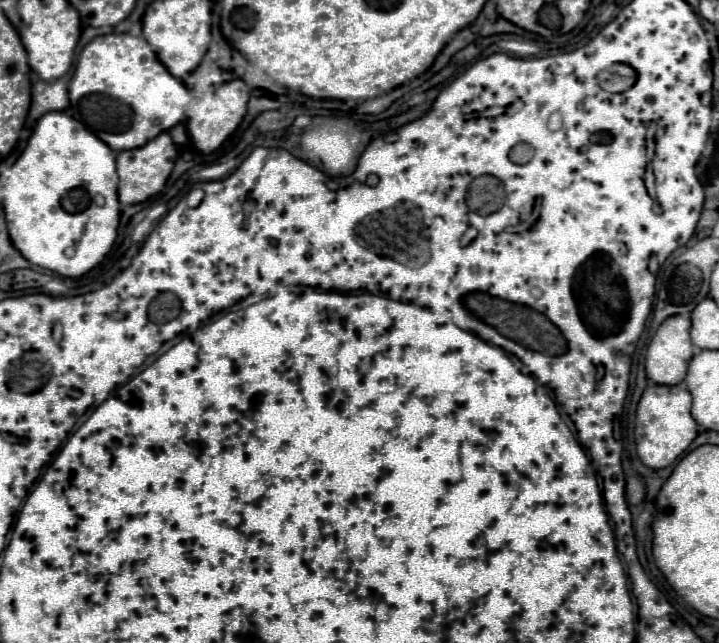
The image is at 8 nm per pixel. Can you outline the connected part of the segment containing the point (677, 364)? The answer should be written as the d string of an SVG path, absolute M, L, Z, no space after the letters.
M669 316L653 334L647 354L647 378L657 384L679 384L685 378L693 344L689 338L689 318Z

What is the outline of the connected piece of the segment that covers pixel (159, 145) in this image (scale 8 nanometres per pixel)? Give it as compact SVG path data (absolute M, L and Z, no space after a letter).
M167 132L159 134L157 138L149 140L141 148L117 152L117 174L119 174L119 202L121 204L139 204L147 198L159 194L164 188L177 158L177 146L173 144Z

